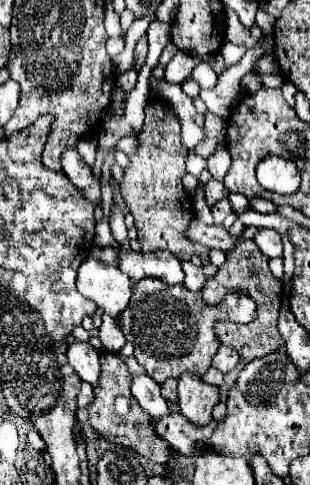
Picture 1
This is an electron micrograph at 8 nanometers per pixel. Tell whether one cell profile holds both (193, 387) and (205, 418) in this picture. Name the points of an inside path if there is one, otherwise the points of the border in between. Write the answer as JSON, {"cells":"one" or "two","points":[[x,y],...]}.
{"cells":"one","points":[[199,403]]}

